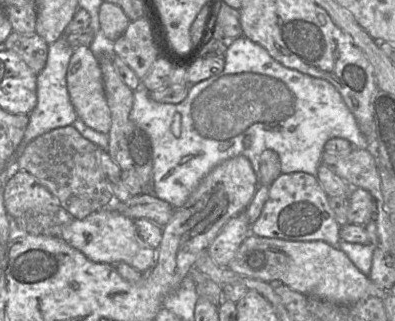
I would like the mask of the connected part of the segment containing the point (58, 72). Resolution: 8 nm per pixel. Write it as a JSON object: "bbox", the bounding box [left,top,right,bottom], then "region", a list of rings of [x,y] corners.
{"bbox":[22,33,77,145],"region":[[[64,33],[62,37],[49,44],[45,66],[36,77],[37,103],[35,108],[28,114],[29,123],[23,137],[22,145],[28,144],[38,136],[56,128],[70,126],[77,119],[66,83],[67,68],[73,51],[67,45]]]}

